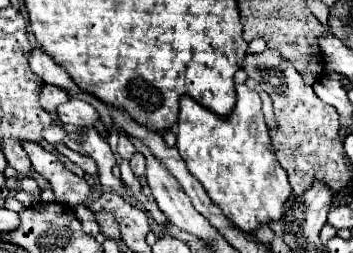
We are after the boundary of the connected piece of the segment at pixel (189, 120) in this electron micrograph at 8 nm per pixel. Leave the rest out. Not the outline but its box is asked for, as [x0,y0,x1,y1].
[177,84,291,234]

